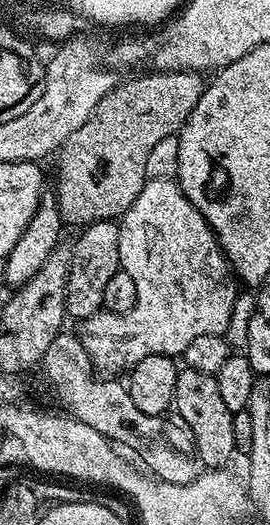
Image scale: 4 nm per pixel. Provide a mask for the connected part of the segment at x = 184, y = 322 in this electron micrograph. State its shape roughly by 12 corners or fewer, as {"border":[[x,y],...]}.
{"border":[[173,179],[121,216],[131,313],[79,331],[94,368],[225,335],[239,283]]}

